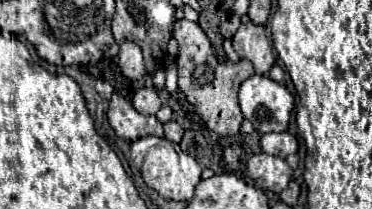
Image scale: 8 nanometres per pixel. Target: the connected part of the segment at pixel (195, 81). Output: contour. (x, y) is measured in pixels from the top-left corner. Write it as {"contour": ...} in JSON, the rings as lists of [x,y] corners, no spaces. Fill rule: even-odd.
{"contour":[[[176,21],[174,23],[174,39],[180,45],[178,51],[178,87],[186,93],[188,101],[196,107],[198,115],[204,119],[210,131],[222,137],[236,137],[240,133],[242,111],[238,105],[238,89],[246,77],[254,75],[254,67],[250,61],[242,59],[240,63],[218,63],[214,57],[210,39],[200,29],[198,23],[192,21]]]}

